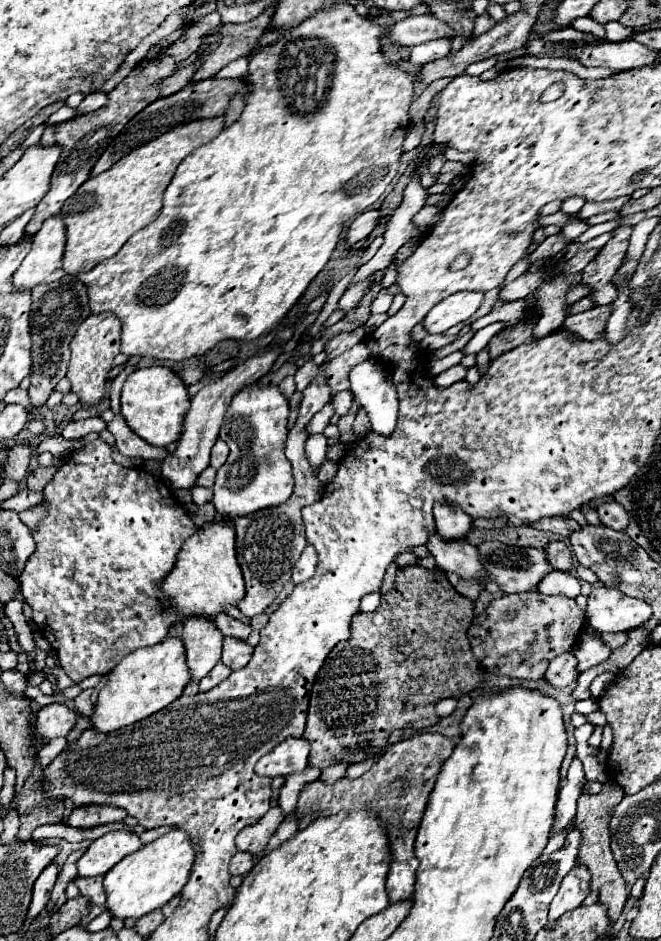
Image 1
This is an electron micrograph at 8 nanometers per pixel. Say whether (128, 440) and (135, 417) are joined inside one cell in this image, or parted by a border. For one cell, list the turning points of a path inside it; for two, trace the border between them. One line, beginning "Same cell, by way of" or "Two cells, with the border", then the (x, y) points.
Two cells, with the border (121, 414), (126, 420), (128, 427), (138, 437), (141, 437), (146, 443), (154, 445), (154, 447), (166, 448)

